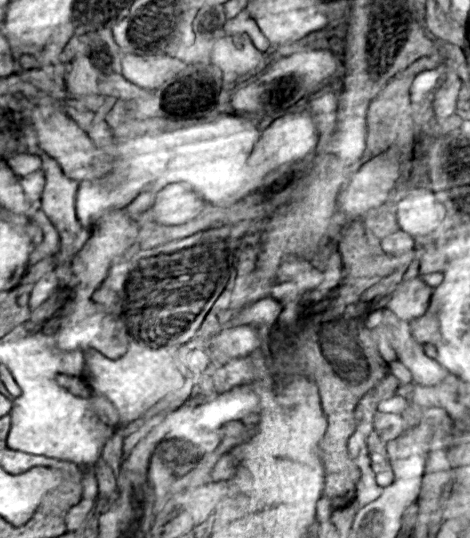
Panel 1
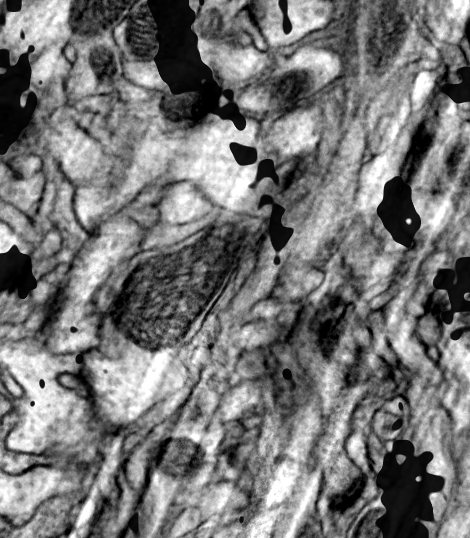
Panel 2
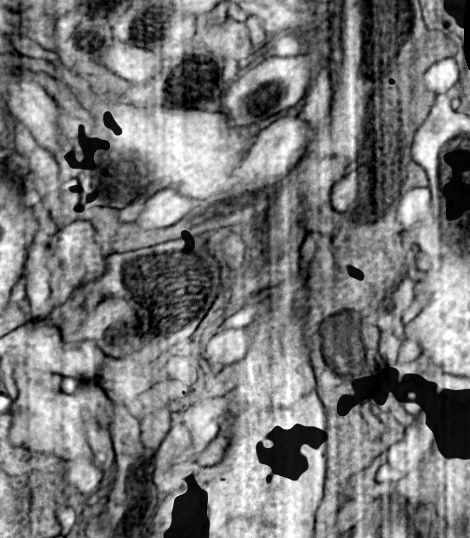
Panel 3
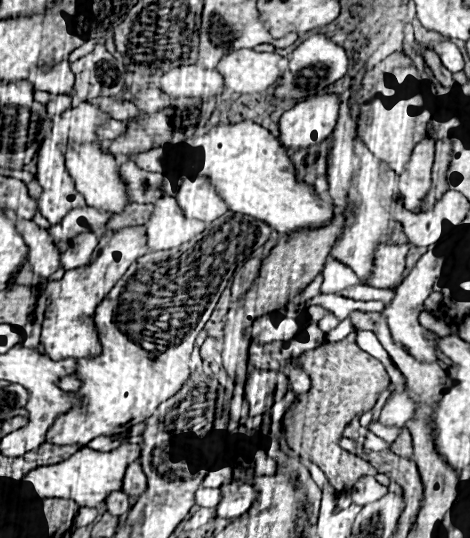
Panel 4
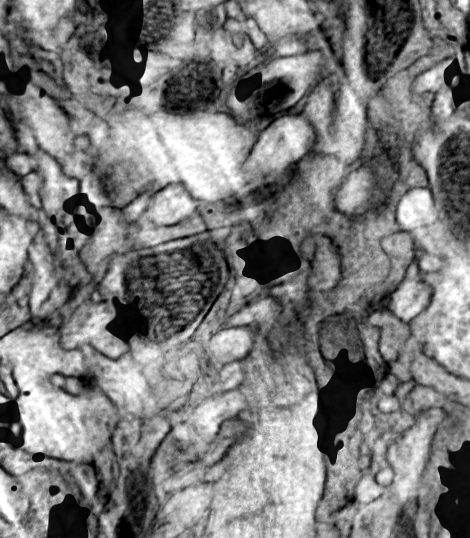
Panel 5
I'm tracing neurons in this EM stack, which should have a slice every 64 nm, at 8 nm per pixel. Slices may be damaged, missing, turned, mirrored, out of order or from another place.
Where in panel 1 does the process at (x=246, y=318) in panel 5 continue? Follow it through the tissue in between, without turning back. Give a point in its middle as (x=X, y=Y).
(x=264, y=314)

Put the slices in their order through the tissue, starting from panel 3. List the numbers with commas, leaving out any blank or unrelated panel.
3, 5, 1, 2, 4

